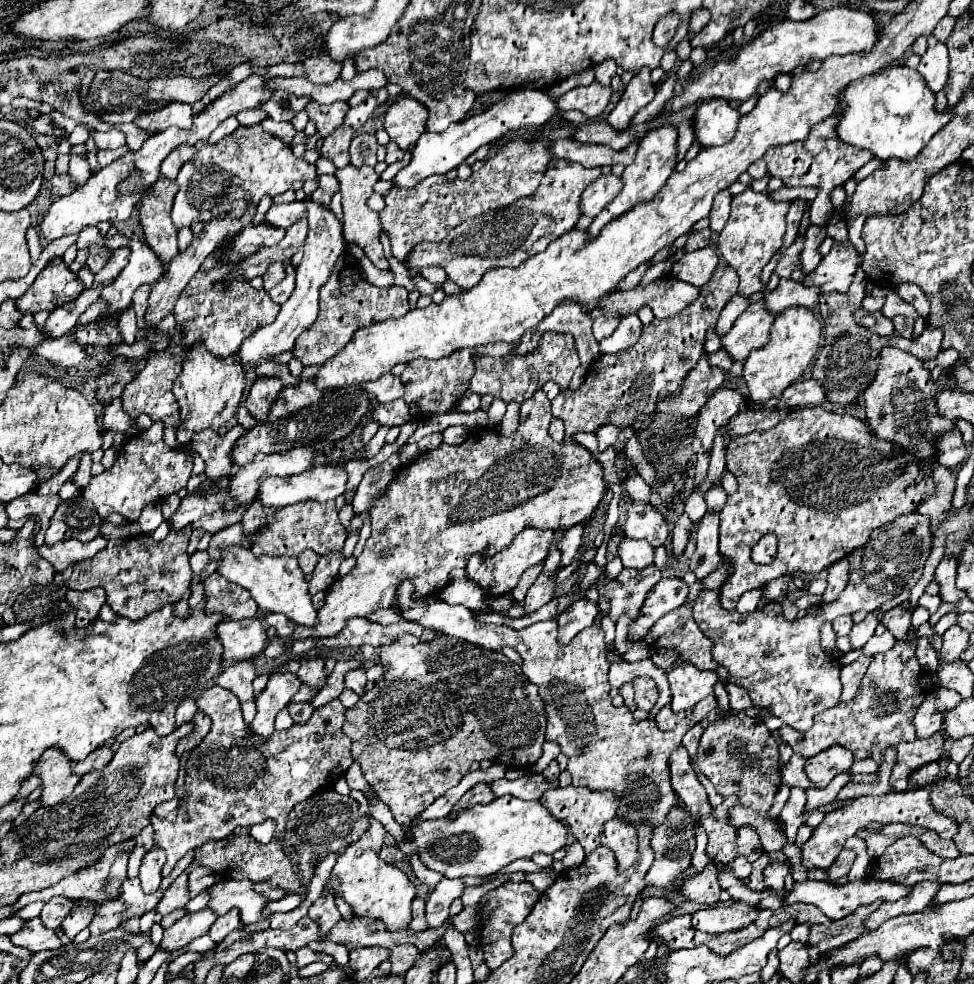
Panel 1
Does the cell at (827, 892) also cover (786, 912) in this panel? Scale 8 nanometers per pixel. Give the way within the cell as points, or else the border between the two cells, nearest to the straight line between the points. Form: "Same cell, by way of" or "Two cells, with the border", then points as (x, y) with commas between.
Two cells, with the border (785, 904), (792, 905), (793, 903), (801, 902), (816, 905), (832, 920)

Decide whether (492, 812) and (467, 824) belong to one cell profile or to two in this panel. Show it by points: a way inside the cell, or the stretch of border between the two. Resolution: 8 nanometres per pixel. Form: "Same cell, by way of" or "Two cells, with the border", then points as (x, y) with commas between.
Same cell, by way of (479, 818)

